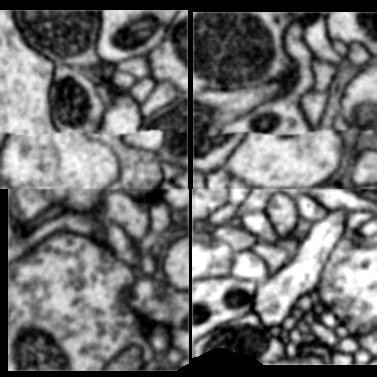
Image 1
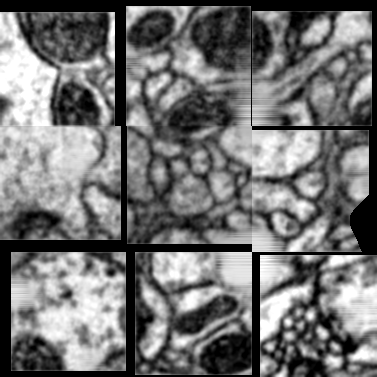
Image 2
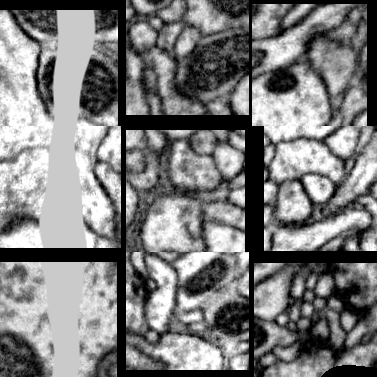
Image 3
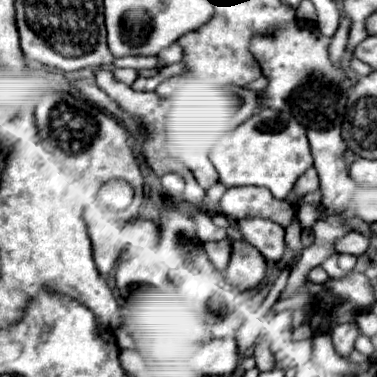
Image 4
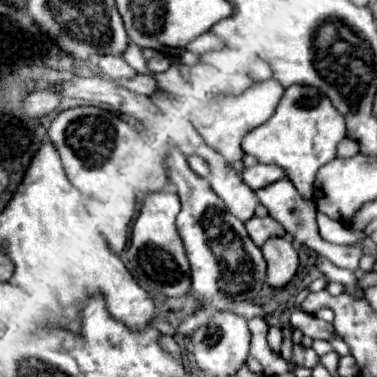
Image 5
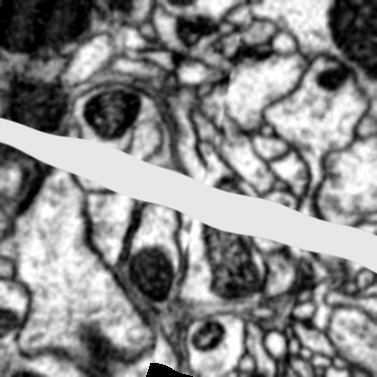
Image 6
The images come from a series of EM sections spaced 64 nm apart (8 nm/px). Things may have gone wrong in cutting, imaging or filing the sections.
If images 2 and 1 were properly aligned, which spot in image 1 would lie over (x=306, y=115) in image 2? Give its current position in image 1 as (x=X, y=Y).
(x=303, y=114)

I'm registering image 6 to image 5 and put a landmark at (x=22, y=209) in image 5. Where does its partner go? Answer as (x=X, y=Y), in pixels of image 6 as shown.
(x=30, y=210)

